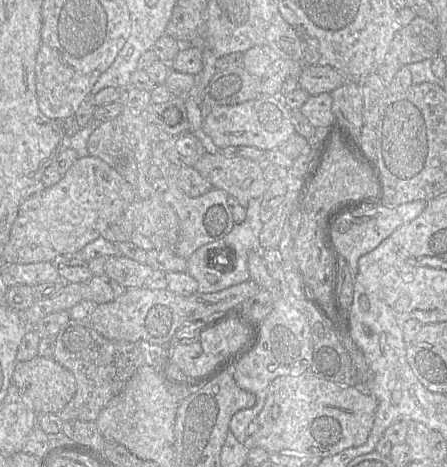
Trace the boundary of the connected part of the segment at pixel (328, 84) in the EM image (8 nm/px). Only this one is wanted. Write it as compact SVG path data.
M304 65L298 78L299 87L310 95L331 93L348 81L343 73L331 66Z

